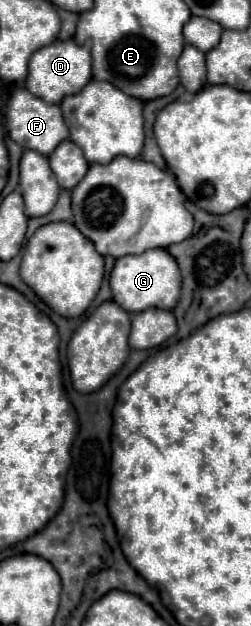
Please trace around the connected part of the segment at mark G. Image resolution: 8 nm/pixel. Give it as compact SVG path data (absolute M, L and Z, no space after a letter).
M146 250L138 256L118 258L110 272L112 298L128 312L140 312L146 308L172 310L180 298L180 270L176 270L176 260L164 250Z

